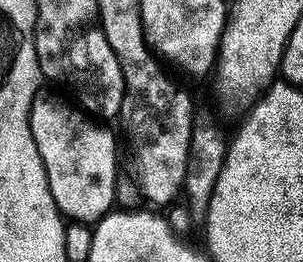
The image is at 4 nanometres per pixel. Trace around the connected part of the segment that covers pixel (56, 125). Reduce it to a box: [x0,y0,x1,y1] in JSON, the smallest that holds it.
[28,95,118,223]

